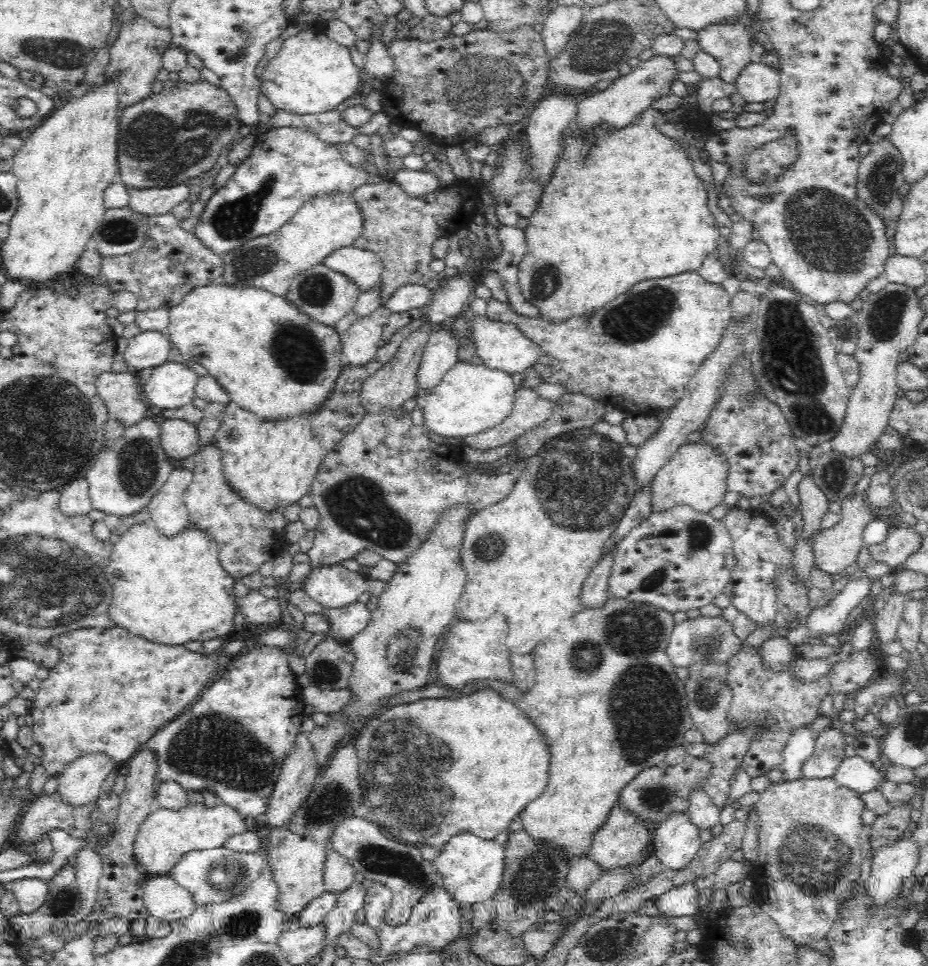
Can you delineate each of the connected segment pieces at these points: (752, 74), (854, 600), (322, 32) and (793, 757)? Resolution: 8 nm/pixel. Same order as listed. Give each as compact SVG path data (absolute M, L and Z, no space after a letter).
M752 62L738 74L734 80L736 92L745 102L766 102L776 98L780 88L778 70L760 62Z
M864 576L861 580L849 581L846 586L831 600L829 605L812 609L808 620L788 631L786 638L790 644L802 645L812 639L822 640L822 636L840 634L845 628L850 612L865 601L864 596L870 592L870 579Z
M314 20L298 32L286 32L281 48L274 56L262 60L261 94L264 94L278 110L295 115L314 115L336 107L361 89L362 70L352 62L345 45L326 36L326 22Z
M809 726L794 728L783 751L783 763L780 766L782 777L786 782L801 776L800 768L814 748L816 732Z

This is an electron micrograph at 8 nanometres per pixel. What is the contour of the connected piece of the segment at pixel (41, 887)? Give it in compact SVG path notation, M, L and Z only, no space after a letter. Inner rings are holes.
M38 878L8 882L4 888L15 897L21 914L31 914L38 910L49 892L48 881Z

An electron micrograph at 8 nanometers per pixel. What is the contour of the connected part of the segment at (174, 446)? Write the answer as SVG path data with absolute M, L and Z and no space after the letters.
M168 419L161 428L161 446L168 457L182 461L201 450L196 425L186 420Z

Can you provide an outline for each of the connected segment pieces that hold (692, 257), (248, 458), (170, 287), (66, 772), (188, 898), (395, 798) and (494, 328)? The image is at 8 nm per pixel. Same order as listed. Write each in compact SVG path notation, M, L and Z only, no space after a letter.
M648 107L634 122L624 128L611 130L607 124L598 124L590 131L579 131L576 127L562 136L562 153L558 154L556 166L550 180L544 185L542 197L538 207L530 214L528 226L525 228L526 254L519 264L518 278L522 294L528 302L539 308L539 314L544 321L564 321L572 316L590 315L594 310L602 308L618 294L626 292L630 286L650 278L666 278L681 272L697 271L706 256L721 247L721 238L718 223L708 209L707 185L698 178L694 170L695 157L682 146L682 141L664 135L656 127L660 124L663 113Z
M424 316L413 319L408 326L398 330L389 343L381 344L374 358L362 366L344 363L329 398L310 415L301 413L282 421L264 421L231 402L214 436L214 444L221 452L224 477L230 488L246 502L267 512L286 508L309 494L314 476L326 454L362 422L365 412L360 394L363 382L390 362L402 342L424 325Z
M170 213L149 216L144 246L122 256L104 256L100 262L100 280L110 290L128 290L136 297L136 310L172 308L198 286L220 281L223 276L223 257L210 251L194 233L180 227L177 217Z
M90 752L70 762L59 776L57 793L70 806L97 802L100 786L119 765L103 752Z
M156 875L145 878L143 902L148 916L155 916L160 920L170 921L171 924L178 924L178 920L191 916L196 908L194 897L191 896L190 891L186 891L168 875Z
M488 687L476 690L467 697L451 697L438 699L422 699L408 704L398 704L372 716L352 738L359 758L358 776L361 780L362 800L364 803L354 810L356 816L373 821L382 829L382 832L392 840L402 844L414 845L414 848L437 848L442 850L448 840L460 832L470 832L486 840L492 840L500 832L508 830L510 823L530 800L534 800L546 786L546 768L550 768L550 756L546 756L546 744L542 744L542 736L538 736L538 728L525 714L511 701L506 700L494 689Z
M468 305L460 314L441 324L446 330L451 330L453 338L457 342L458 352L460 352L460 346L462 346L462 338L454 330L454 320L458 320L458 318L466 318L468 328L470 328L470 340L474 342L476 347L474 360L478 360L478 364L482 364L486 368L501 370L509 375L522 374L526 368L532 367L540 356L540 347L534 341L531 341L514 323L490 319L486 312L474 312L474 308L470 308Z

